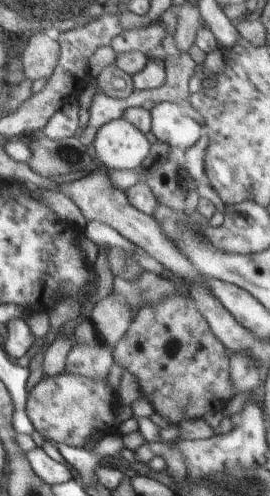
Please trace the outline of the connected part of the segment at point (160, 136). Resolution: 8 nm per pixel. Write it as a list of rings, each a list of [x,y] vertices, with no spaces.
[[[169,102],[156,104],[150,113],[151,134],[171,151],[187,150],[199,140],[204,130],[202,121],[196,116],[183,112],[182,108]]]

